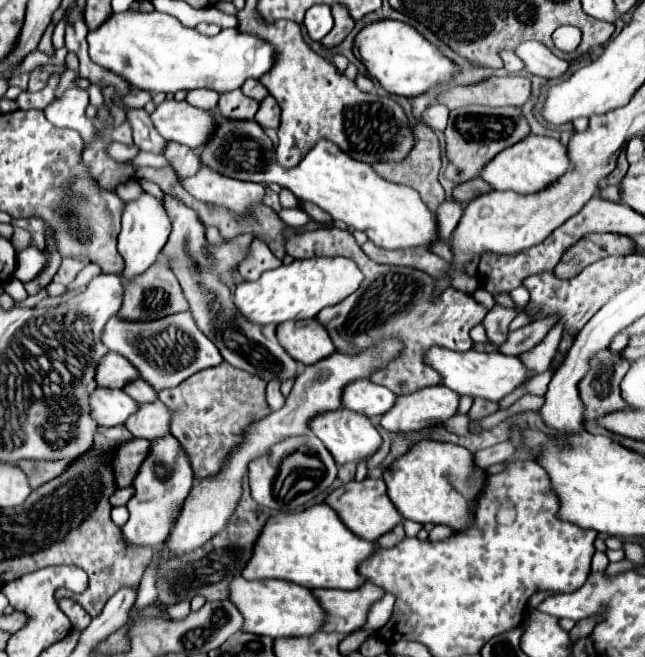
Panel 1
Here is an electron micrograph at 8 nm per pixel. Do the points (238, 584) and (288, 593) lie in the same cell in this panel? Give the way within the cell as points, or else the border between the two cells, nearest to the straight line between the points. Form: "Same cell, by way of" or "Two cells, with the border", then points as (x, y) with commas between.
Same cell, by way of (277, 597), (286, 592)

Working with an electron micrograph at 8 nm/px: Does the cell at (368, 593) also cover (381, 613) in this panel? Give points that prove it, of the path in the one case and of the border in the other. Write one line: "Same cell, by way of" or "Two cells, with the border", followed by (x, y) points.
Two cells, with the border (362, 629), (362, 625), (365, 625), (365, 622), (367, 622), (370, 609), (386, 593)

